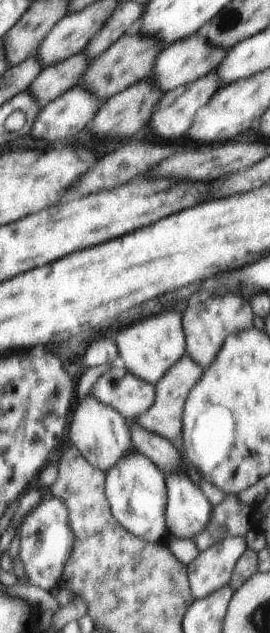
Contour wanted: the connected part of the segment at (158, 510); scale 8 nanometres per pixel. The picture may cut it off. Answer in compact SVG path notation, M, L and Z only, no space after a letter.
M138 451L125 454L119 464L107 472L105 491L111 513L122 528L145 542L166 540L166 476L149 458Z

